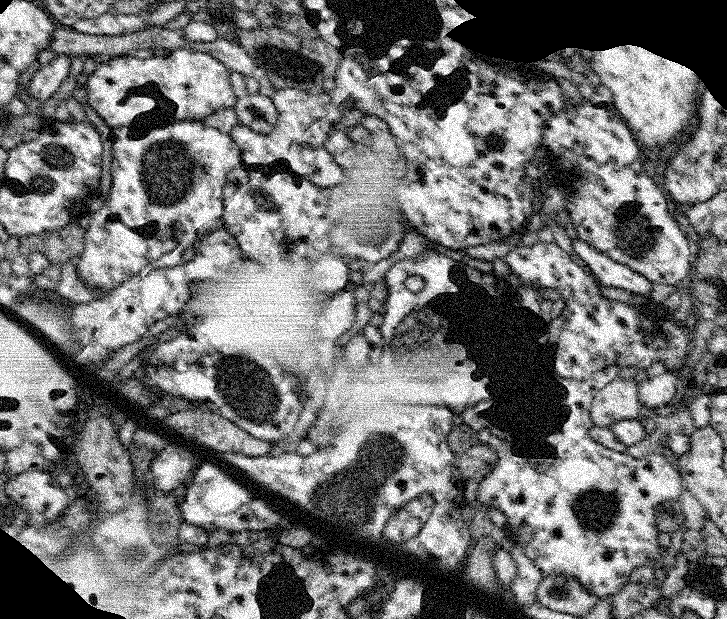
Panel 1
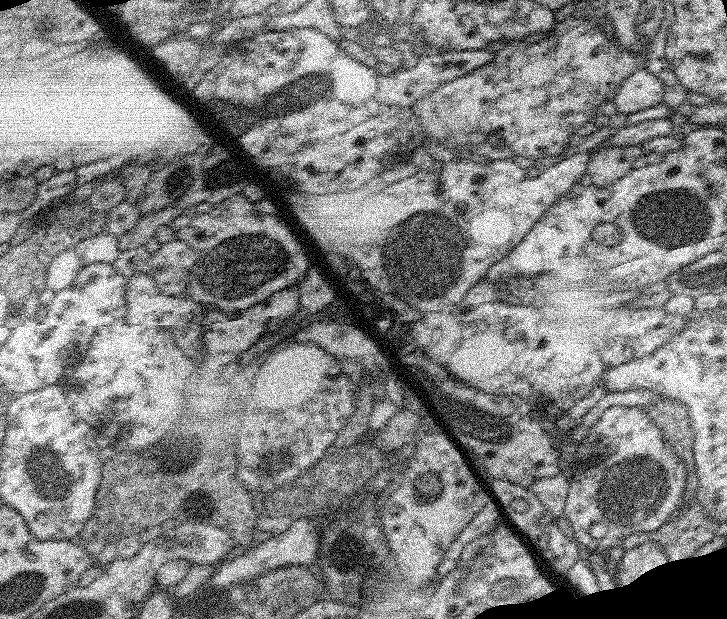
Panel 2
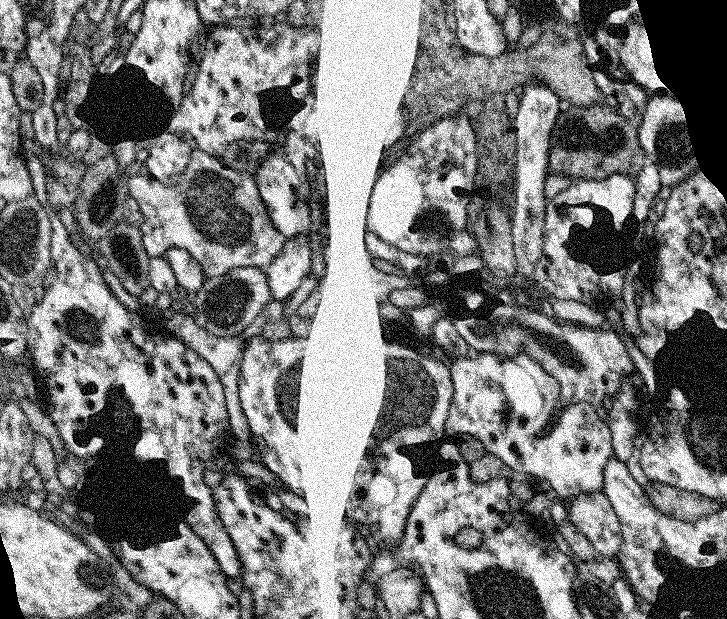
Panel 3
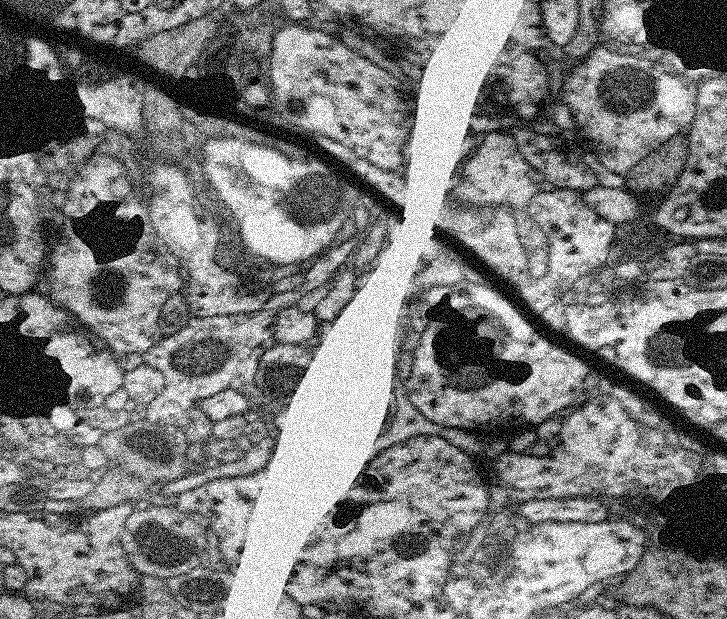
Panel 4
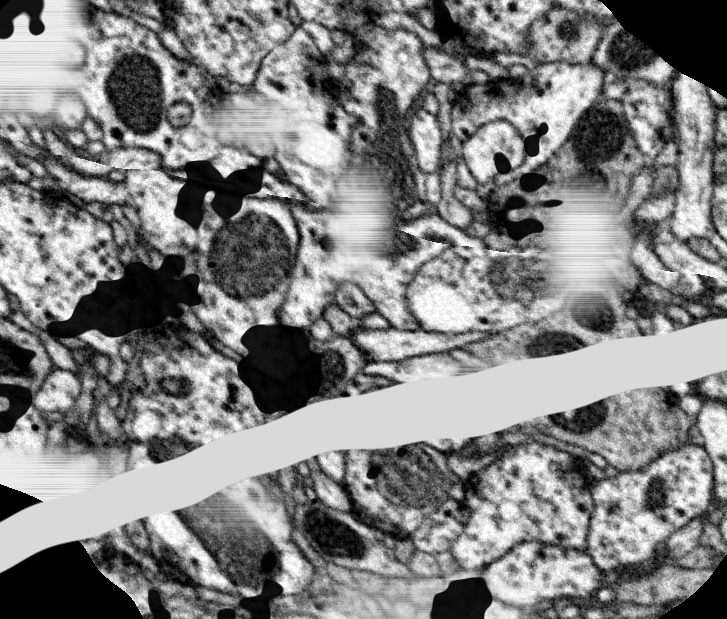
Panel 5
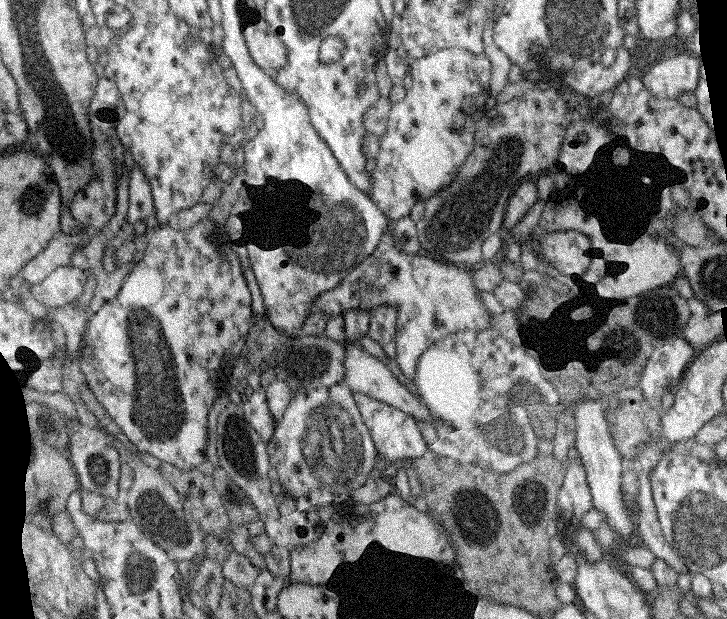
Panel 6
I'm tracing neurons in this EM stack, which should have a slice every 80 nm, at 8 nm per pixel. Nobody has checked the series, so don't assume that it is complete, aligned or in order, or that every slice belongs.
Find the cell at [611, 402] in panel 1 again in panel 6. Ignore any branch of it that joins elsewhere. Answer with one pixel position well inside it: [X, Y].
[268, 52]

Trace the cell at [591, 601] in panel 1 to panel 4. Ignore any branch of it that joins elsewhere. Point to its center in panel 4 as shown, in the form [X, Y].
[706, 272]

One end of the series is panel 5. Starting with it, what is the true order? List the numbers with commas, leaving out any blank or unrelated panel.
5, 6, 2, 3, 4, 1

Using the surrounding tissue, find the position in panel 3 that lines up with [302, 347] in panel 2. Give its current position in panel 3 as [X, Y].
[376, 231]

